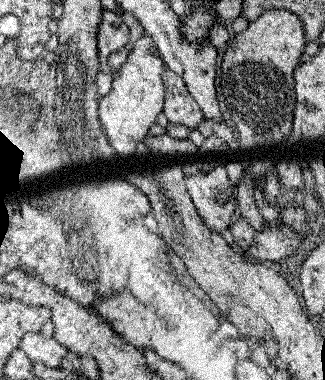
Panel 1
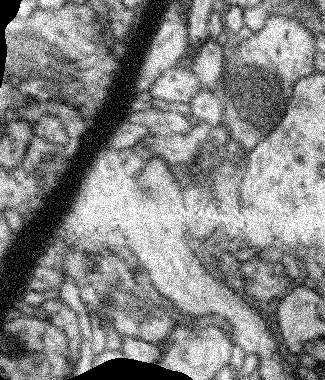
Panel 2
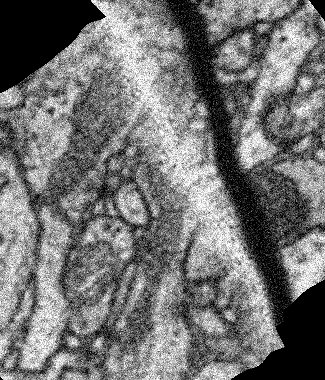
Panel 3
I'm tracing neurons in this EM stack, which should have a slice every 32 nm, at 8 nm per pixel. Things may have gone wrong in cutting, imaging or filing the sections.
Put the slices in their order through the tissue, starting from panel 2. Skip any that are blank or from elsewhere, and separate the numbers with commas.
2, 1, 3

